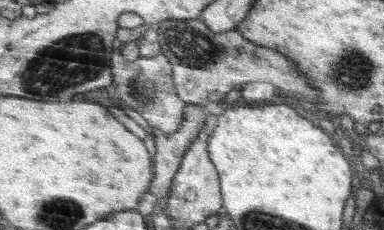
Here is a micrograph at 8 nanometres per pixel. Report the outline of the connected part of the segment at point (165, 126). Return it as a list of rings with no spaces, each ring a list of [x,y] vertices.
[[[113,49],[110,66],[115,79],[113,86],[116,96],[122,99],[126,106],[136,110],[149,126],[156,127],[163,133],[172,134],[178,130],[183,121],[186,103],[175,91],[172,69],[162,52],[151,57],[139,56],[136,60],[128,60],[121,55],[119,49]]]

